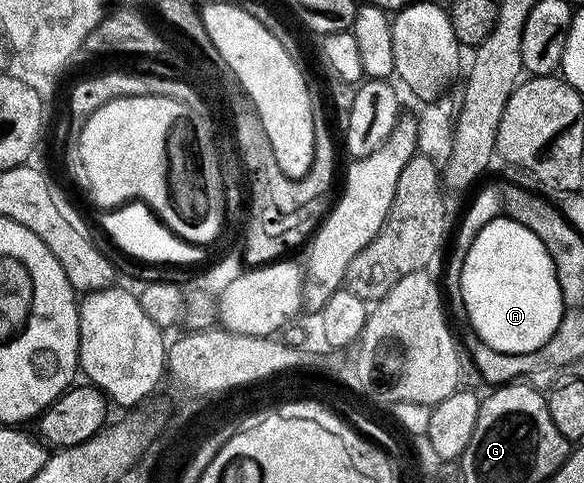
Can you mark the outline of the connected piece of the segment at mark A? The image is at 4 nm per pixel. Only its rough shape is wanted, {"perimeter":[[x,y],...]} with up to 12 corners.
{"perimeter":[[499,215],[459,266],[464,313],[531,353],[566,306],[538,235]]}

